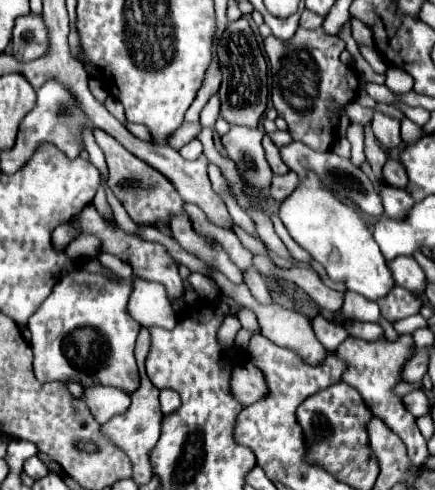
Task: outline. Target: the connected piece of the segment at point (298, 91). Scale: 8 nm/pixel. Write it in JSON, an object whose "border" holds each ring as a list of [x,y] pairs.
{"border":[[[299,27],[297,33],[293,35],[293,45],[291,45],[291,39],[283,41],[283,39],[277,39],[275,35],[269,35],[265,39],[265,51],[267,51],[269,63],[271,63],[271,75],[273,75],[273,85],[271,85],[273,107],[277,109],[279,117],[283,117],[287,121],[291,137],[295,141],[305,143],[307,147],[311,147],[315,151],[329,151],[335,141],[333,125],[329,123],[325,101],[329,97],[335,97],[337,105],[347,105],[355,99],[357,89],[359,89],[359,75],[353,69],[343,69],[343,65],[339,61],[339,55],[343,49],[345,49],[345,41],[339,39],[337,35],[325,33],[323,27],[317,27],[317,29]]]}

